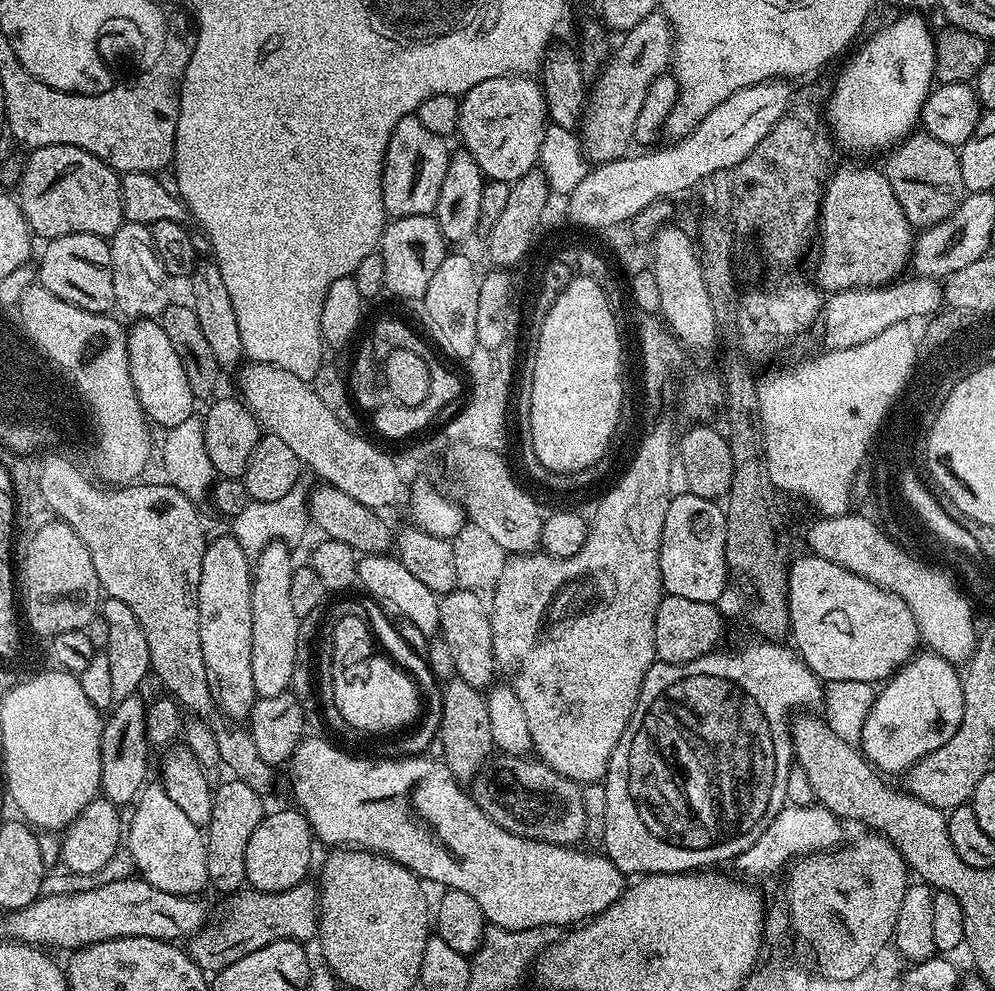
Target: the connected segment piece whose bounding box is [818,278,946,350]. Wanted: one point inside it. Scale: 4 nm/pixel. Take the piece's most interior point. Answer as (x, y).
(848, 318)

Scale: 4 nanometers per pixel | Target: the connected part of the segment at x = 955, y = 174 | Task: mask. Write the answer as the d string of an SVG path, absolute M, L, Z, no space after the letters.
M916 130L896 144L887 156L888 165L883 165L882 171L894 190L894 198L898 198L898 206L902 206L902 214L906 214L913 229L923 230L950 218L964 201L966 189L962 182L960 153L953 145L938 142L938 138Z

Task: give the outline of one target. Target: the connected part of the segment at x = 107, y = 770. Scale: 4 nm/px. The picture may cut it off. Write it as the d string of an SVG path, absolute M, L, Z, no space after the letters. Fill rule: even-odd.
M143 695L128 696L107 713L100 735L100 792L111 804L131 805L145 787L148 776L150 737L146 718L148 704Z

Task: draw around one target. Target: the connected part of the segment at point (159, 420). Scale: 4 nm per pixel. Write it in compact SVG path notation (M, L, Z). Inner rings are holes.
M140 318L135 321L130 345L132 377L136 380L138 391L144 396L146 414L153 425L161 424L164 430L178 426L178 422L186 422L193 415L194 397L190 390L190 382L186 378L186 370L182 370L182 362L178 354L174 354L174 346L170 346L170 338L166 338L166 330L152 318Z

